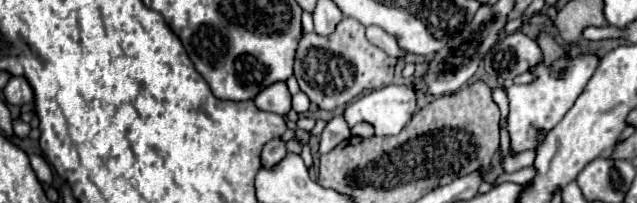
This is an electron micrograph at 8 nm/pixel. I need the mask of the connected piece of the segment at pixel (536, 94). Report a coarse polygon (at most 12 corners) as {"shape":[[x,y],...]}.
{"shape":[[598,55],[540,61],[508,87],[514,153],[538,147],[574,105]]}

